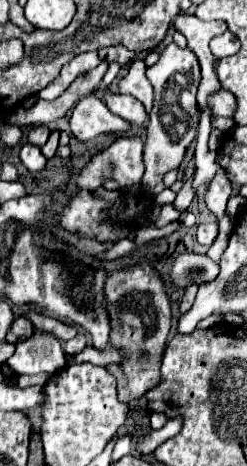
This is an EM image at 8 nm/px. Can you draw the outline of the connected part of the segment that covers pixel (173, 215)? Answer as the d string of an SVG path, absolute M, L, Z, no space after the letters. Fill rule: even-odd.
M163 205L163 207L161 207L161 213L159 213L157 221L155 221L155 225L157 225L157 227L165 227L165 225L177 221L179 215L181 215L181 211L177 211L173 205Z

